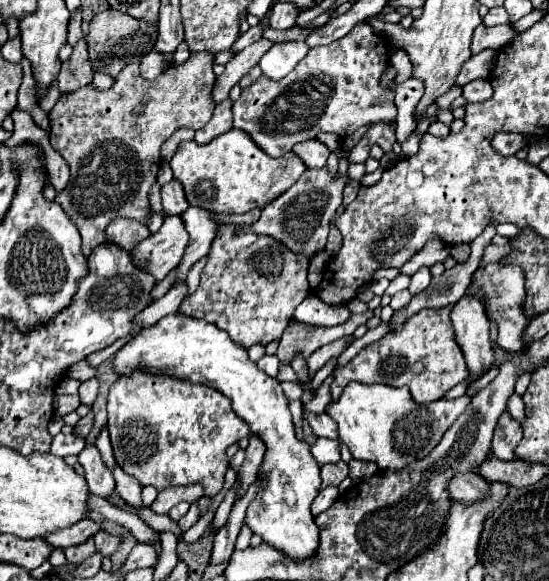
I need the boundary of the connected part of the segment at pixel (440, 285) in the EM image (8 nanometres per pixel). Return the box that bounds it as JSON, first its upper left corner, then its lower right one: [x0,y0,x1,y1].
[389,224,497,330]

